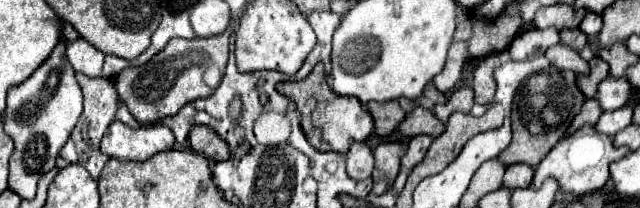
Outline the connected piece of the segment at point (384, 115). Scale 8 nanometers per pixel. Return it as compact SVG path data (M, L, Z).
M396 100L390 102L370 102L368 104L368 112L374 118L374 126L376 126L376 134L378 136L388 136L396 130L396 126L404 120L404 110L400 108L400 104Z

